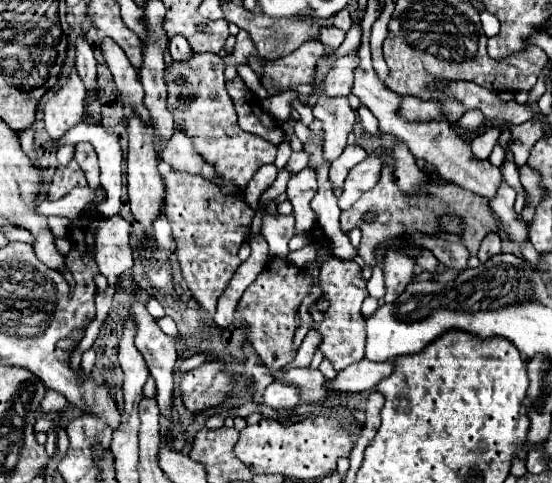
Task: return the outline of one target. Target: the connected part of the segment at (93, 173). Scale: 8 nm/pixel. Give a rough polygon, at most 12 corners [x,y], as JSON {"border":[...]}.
{"border":[[79,143],[75,161],[89,189],[99,191],[99,163],[89,143]]}

